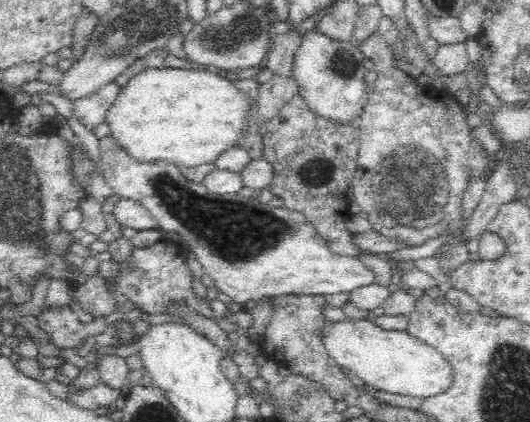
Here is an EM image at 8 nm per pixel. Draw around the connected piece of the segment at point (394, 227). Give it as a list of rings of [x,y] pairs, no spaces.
[[[378,30],[368,32],[367,38],[359,44],[359,50],[364,60],[368,59],[373,63],[377,77],[367,94],[366,106],[357,119],[358,154],[355,155],[351,182],[354,193],[352,200],[368,214],[371,230],[386,240],[394,240],[395,244],[406,247],[422,246],[428,240],[454,232],[463,222],[464,207],[461,202],[462,192],[466,188],[464,166],[469,166],[473,174],[481,176],[486,162],[495,162],[481,147],[481,143],[471,136],[470,128],[465,122],[464,112],[472,110],[473,113],[476,104],[470,102],[468,108],[462,107],[451,92],[436,89],[432,84],[425,85],[416,80],[415,74],[400,70],[393,48]]]

